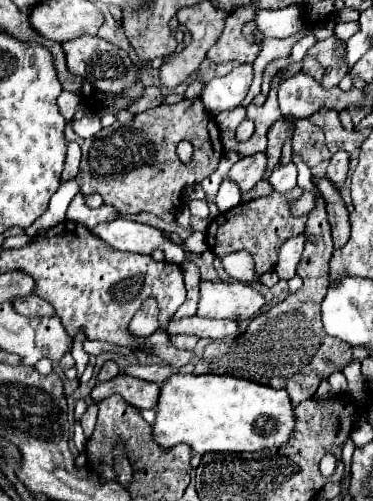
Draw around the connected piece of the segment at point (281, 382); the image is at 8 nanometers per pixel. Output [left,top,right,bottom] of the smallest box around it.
[195,197,353,405]

